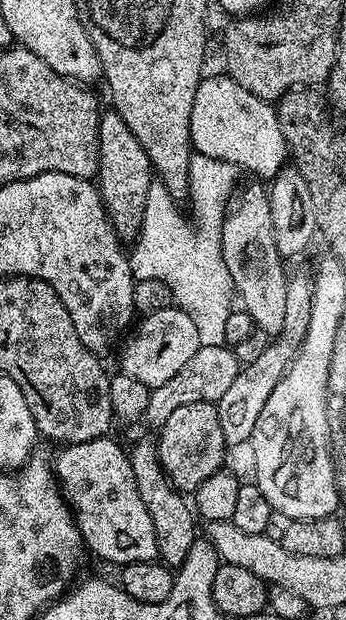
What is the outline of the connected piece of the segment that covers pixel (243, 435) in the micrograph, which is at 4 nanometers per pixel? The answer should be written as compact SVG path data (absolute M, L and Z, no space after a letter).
M309 270L296 274L293 272L289 276L282 331L269 340L265 351L262 351L253 363L241 366L238 375L234 377L234 382L230 383L229 388L222 395L222 399L217 401L219 421L221 421L221 429L227 446L234 447L234 445L242 444L245 446L251 440L254 426L271 391L280 382L285 370L291 365L293 358L303 345L312 314L312 278L313 274Z

